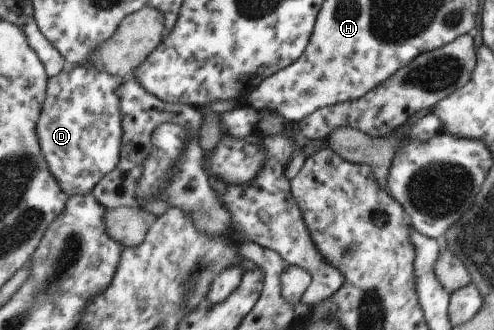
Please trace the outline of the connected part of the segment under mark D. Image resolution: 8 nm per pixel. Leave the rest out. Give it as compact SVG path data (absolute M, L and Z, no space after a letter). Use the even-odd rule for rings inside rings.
M89 64L67 65L67 68L58 76L53 76L46 85L45 107L38 121L38 139L49 162L50 172L58 178L59 185L68 196L91 194L121 163L123 125L121 98L117 93L121 83L122 79L100 72Z

